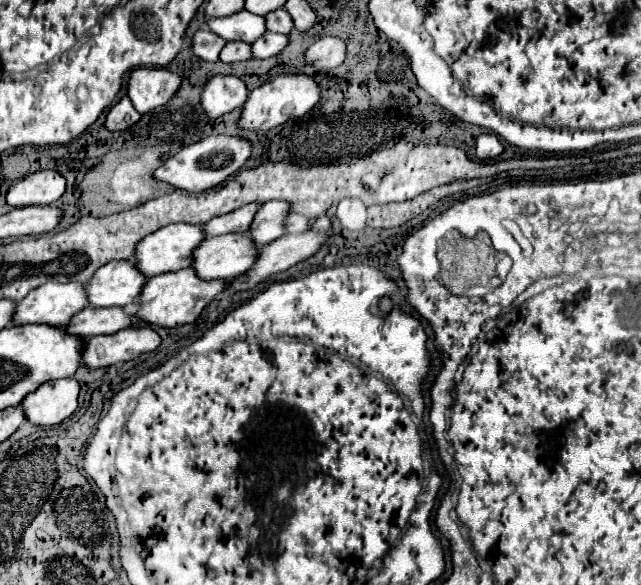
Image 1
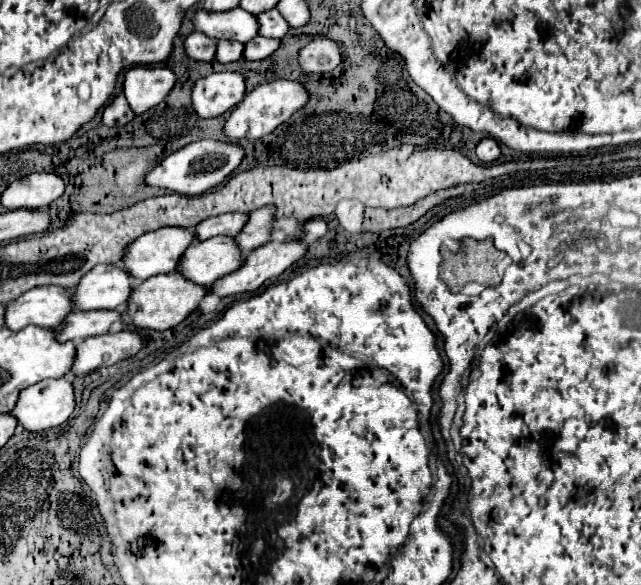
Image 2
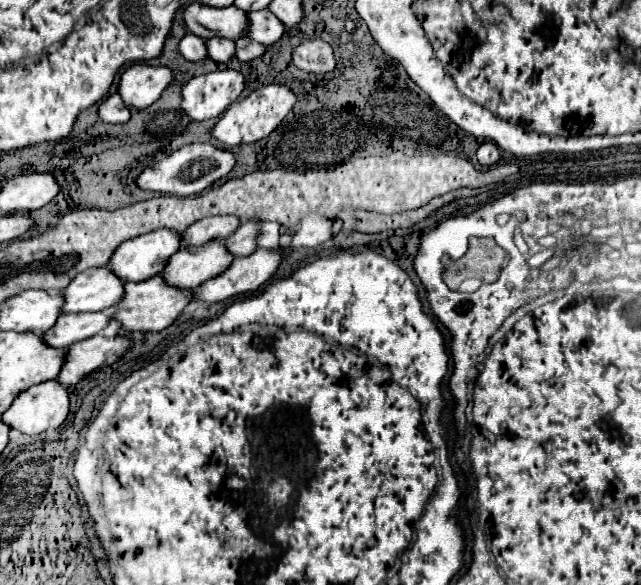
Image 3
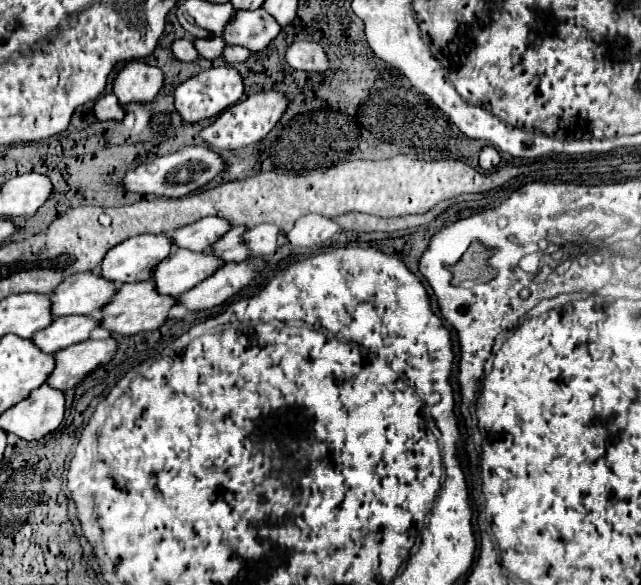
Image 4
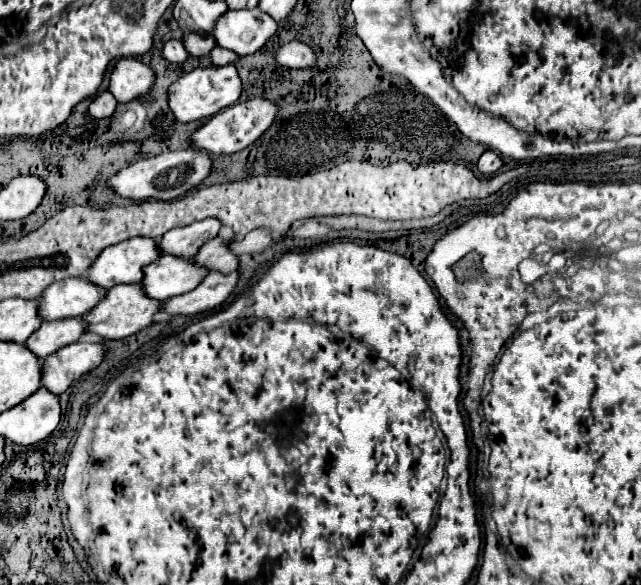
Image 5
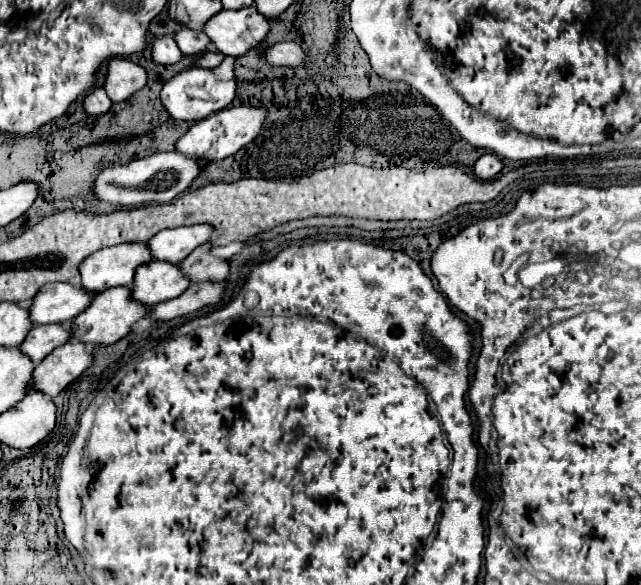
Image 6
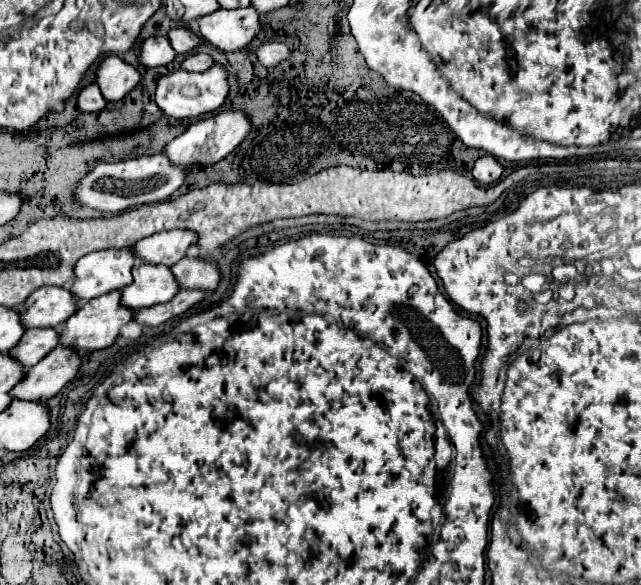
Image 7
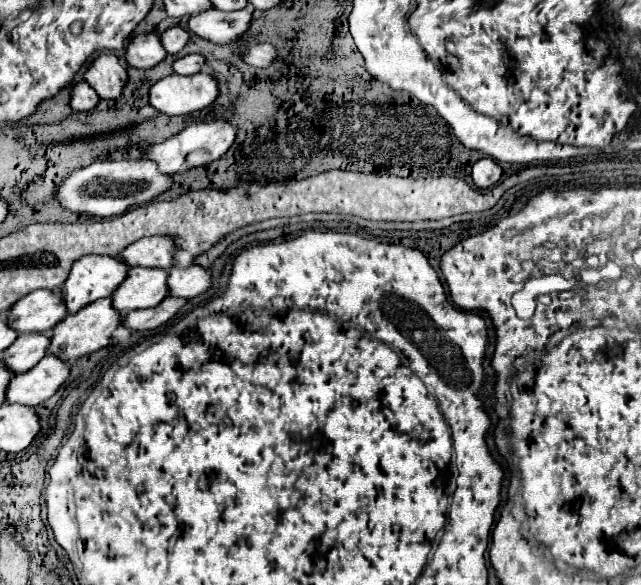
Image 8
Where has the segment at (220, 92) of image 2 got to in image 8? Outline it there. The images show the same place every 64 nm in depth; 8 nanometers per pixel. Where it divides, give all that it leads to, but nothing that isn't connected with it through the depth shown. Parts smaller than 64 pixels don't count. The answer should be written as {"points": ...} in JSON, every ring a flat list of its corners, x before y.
{"points":[[212,74,166,76,152,86,150,104,168,116,188,116,210,108,220,96,220,84]]}

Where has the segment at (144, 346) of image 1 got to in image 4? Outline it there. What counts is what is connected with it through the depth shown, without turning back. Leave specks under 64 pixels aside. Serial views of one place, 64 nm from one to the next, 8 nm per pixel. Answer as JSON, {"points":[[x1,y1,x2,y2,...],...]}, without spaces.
{"points":[[110,336,106,340,84,340,54,354,56,368,48,384,58,390,74,388,88,372,108,364,118,352,118,342]]}

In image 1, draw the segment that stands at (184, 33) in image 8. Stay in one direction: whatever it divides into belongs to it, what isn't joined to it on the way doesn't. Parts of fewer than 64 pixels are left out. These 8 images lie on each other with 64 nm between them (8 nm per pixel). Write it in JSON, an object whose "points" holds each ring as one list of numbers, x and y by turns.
{"points":[[228,42,220,54,222,62,244,62,252,58,252,46,244,42]]}

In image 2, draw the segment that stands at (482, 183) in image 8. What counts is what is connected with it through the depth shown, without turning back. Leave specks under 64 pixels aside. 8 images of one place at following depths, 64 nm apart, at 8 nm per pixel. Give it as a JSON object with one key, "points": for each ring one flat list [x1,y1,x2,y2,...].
{"points":[[482,138,476,146,476,154,482,162,494,162,500,156,500,146,492,138]]}

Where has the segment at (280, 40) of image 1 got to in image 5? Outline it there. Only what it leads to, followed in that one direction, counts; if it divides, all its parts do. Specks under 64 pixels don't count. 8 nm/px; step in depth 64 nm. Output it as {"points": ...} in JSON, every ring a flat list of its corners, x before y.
{"points":[[216,46,216,48,212,50,212,54,210,54,210,62,212,62,214,66,234,64,236,60,240,60,240,56,236,56,236,52,228,52,228,50,220,48,220,46]]}

